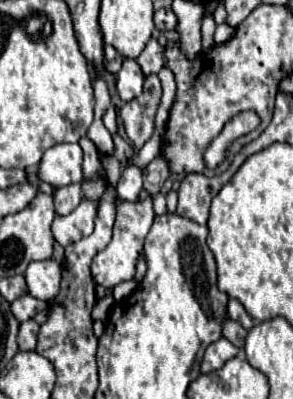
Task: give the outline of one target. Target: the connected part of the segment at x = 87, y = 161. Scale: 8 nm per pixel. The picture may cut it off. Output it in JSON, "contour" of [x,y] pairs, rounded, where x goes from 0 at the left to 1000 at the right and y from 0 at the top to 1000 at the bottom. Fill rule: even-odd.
{"contour":[[[276,343],[270,363],[283,373],[283,444],[311,449],[311,444],[358,444],[331,368],[317,363],[317,353],[304,343]]]}

